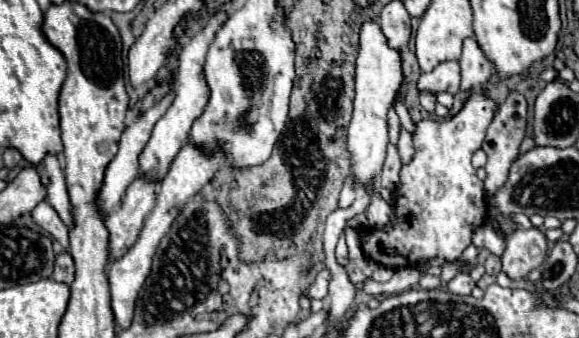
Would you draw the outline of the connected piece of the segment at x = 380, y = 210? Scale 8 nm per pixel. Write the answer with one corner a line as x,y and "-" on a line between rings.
374,196
370,208
366,210
366,218
370,228
392,228
392,206

